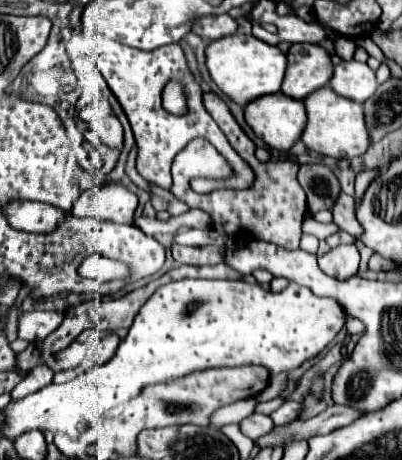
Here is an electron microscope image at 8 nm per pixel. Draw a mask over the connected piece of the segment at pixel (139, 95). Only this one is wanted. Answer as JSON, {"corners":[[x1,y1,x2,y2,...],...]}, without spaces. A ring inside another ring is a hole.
{"corners":[[95,34,95,38,91,38,91,40,87,40,87,44,91,44,89,50,95,50,95,56,109,56,109,88,117,96,119,104,123,106,123,110,131,122,135,142,137,142,137,172,145,180,169,190,173,158,177,156,177,152,183,146,189,144,189,140,201,136,201,138,211,140,211,144,229,160,231,168,235,168,235,176,231,176,231,180,227,180,229,190,245,190,245,188,253,186,255,174,253,174,251,166,231,148,231,144,227,142,225,134,219,130,215,120,205,112,203,100,201,100,203,92,201,92,199,84,193,80,193,76,185,64,185,54,179,44,161,46,153,52,145,52,145,50,135,50,135,48,123,46,119,42,107,40,105,36,99,36,99,34],[169,80,177,80,185,90,189,110,183,116,173,116,161,106,161,94]]}

